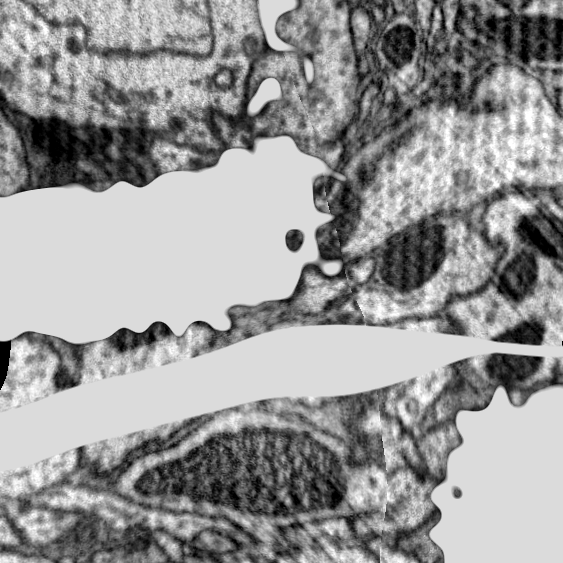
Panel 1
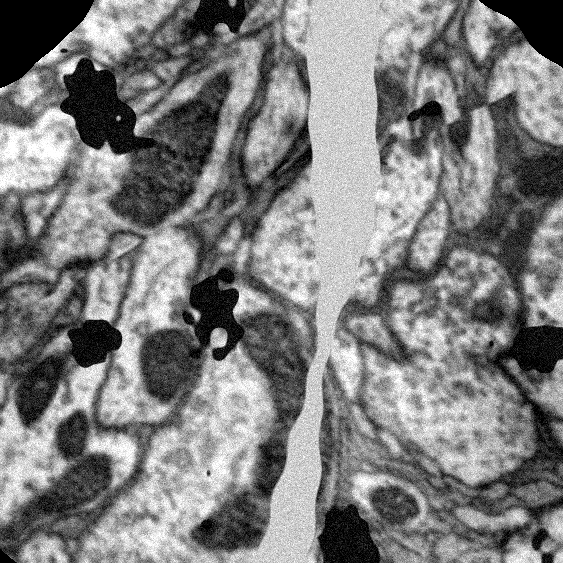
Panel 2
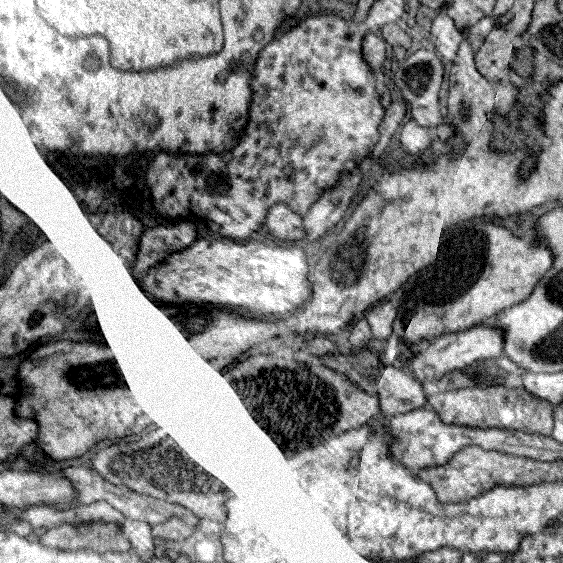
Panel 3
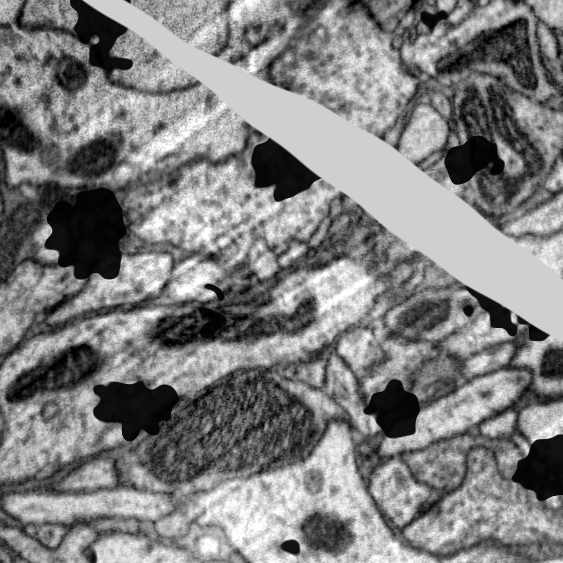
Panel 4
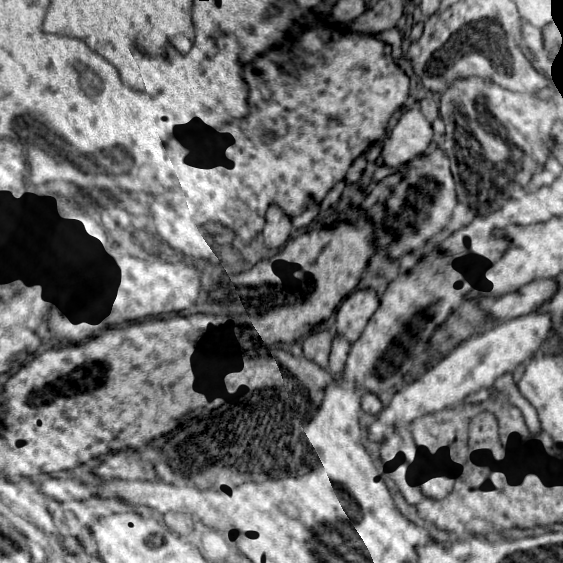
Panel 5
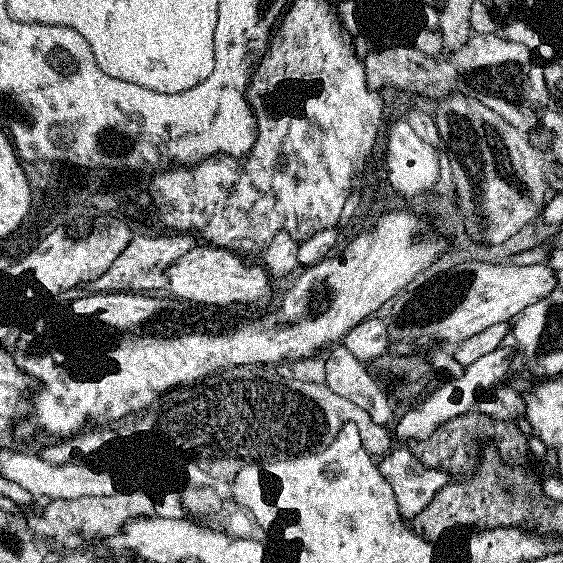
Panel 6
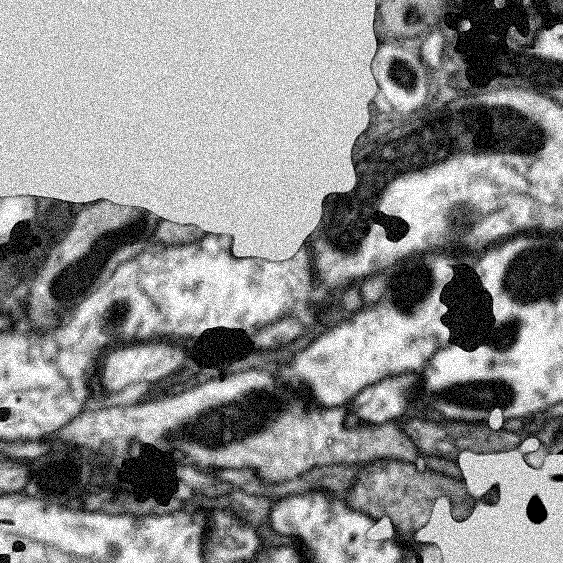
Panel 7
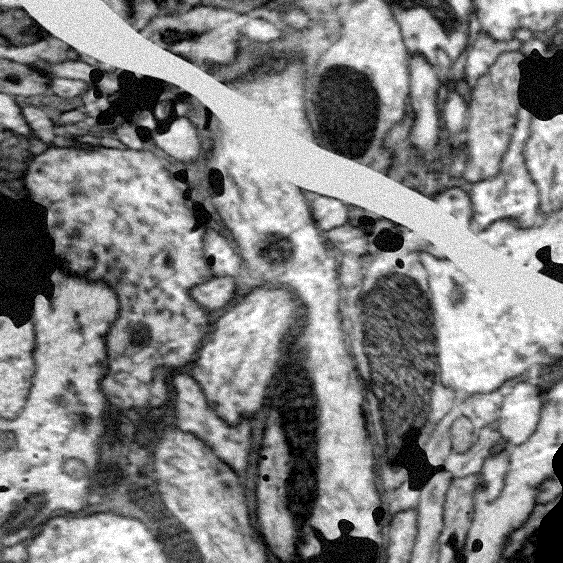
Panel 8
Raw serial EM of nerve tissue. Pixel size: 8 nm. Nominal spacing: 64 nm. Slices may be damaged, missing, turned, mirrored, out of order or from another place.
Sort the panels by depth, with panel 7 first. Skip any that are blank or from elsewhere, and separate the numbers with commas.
7, 2, 1, 3, 8, 6, 4, 5

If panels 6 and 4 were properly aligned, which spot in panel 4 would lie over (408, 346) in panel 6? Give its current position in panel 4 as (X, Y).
(401, 359)

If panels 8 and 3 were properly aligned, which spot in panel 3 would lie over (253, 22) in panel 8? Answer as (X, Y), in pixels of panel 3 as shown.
(534, 160)

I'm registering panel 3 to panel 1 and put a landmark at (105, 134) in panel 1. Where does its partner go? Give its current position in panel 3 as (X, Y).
(112, 156)

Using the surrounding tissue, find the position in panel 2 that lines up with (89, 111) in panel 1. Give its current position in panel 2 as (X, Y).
(551, 225)

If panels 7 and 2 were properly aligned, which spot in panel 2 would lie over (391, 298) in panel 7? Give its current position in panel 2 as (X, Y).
(179, 336)

